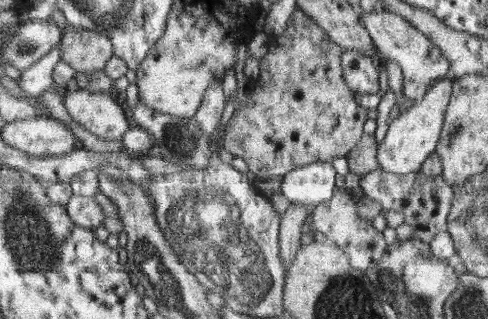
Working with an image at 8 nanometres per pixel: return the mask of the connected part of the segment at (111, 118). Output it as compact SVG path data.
M68 87L65 90L66 107L70 111L72 118L84 125L86 129L104 140L118 140L122 141L125 134L134 127L135 123L128 117L124 105L116 100L110 92L106 93L96 90L92 93L87 89L77 89Z

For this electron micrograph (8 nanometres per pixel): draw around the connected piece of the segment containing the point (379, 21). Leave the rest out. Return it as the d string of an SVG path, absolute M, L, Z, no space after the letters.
M377 7L372 13L363 12L361 18L368 30L371 31L372 42L380 51L381 60L397 62L402 69L402 93L409 103L422 100L432 84L438 83L439 80L450 74L451 60L423 31L416 29L404 17L388 11L388 9Z

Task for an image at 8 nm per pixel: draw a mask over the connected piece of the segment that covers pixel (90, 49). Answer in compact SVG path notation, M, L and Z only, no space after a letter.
M68 28L62 40L63 61L68 62L77 73L106 72L107 65L115 58L115 43L104 31Z

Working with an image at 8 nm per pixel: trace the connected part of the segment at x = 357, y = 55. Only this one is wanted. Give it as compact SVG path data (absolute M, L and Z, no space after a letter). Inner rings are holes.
M348 51L343 55L343 70L348 86L352 86L352 90L368 94L378 92L380 82L377 60L359 51Z

